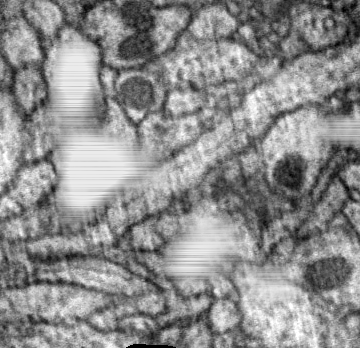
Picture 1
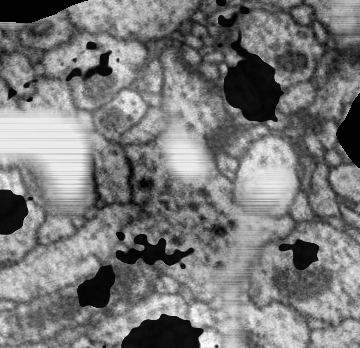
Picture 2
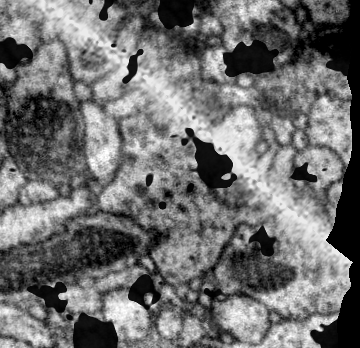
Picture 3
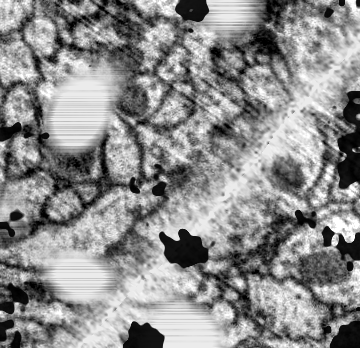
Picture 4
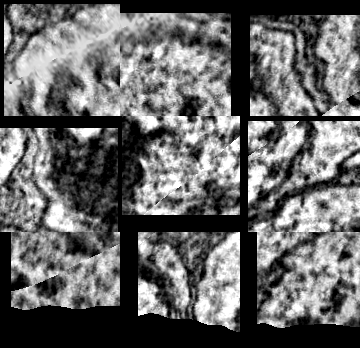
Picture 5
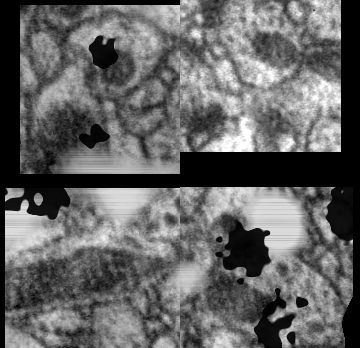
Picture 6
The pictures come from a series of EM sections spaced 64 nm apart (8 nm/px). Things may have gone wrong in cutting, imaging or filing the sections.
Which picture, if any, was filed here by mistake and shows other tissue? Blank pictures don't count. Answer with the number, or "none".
5

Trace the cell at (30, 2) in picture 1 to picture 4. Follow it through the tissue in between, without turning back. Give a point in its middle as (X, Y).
(41, 33)

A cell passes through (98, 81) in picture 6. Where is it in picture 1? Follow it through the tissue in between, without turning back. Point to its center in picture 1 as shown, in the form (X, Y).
(130, 31)

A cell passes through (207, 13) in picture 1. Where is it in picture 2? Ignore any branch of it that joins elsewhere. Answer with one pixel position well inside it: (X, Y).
(192, 228)

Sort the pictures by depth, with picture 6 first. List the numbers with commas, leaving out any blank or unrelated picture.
6, 3, 2, 4, 1

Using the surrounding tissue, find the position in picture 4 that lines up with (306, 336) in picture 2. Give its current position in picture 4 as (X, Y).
(315, 320)

